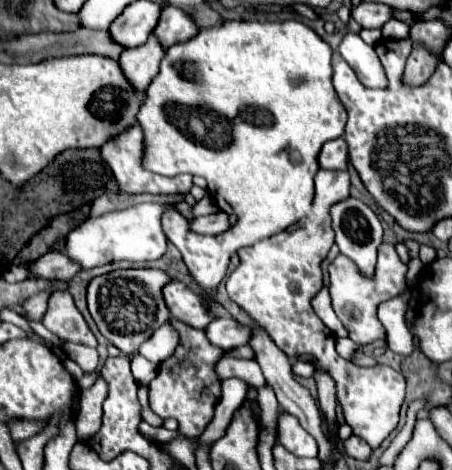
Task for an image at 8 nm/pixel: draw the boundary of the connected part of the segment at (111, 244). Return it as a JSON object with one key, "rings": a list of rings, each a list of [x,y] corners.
{"rings":[[[140,203],[122,211],[110,211],[100,217],[86,219],[76,229],[70,231],[66,239],[66,255],[82,265],[82,269],[92,269],[106,265],[110,261],[156,261],[166,253],[168,239],[162,231],[164,205]]]}

